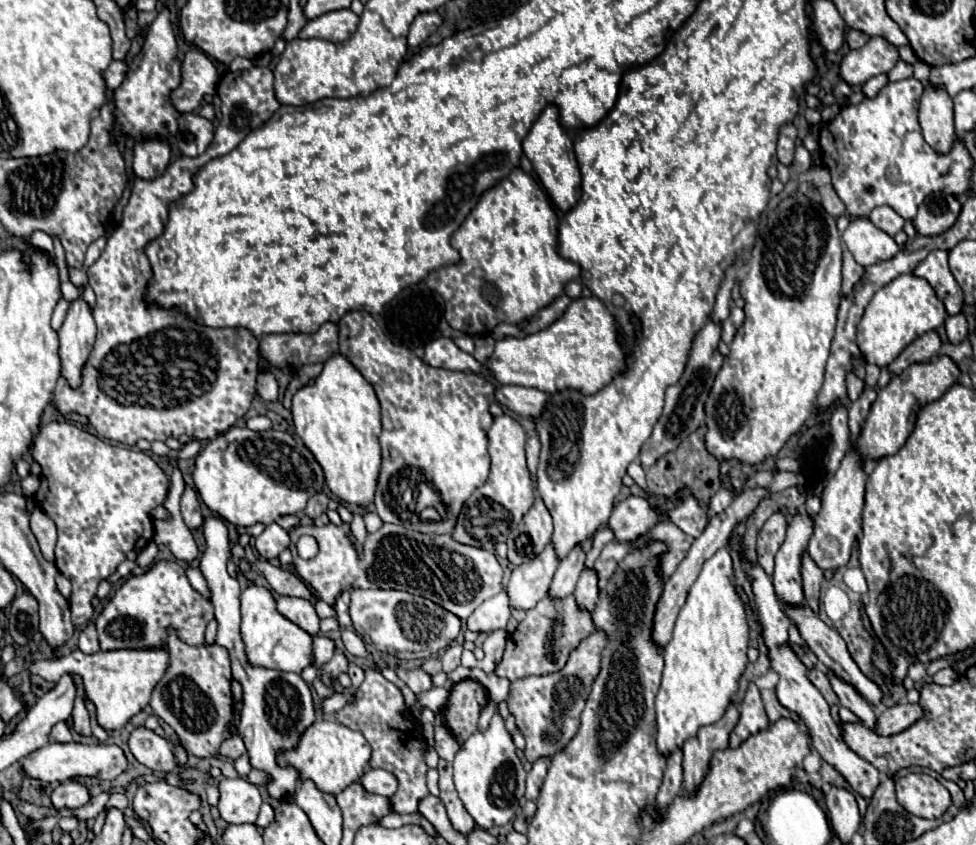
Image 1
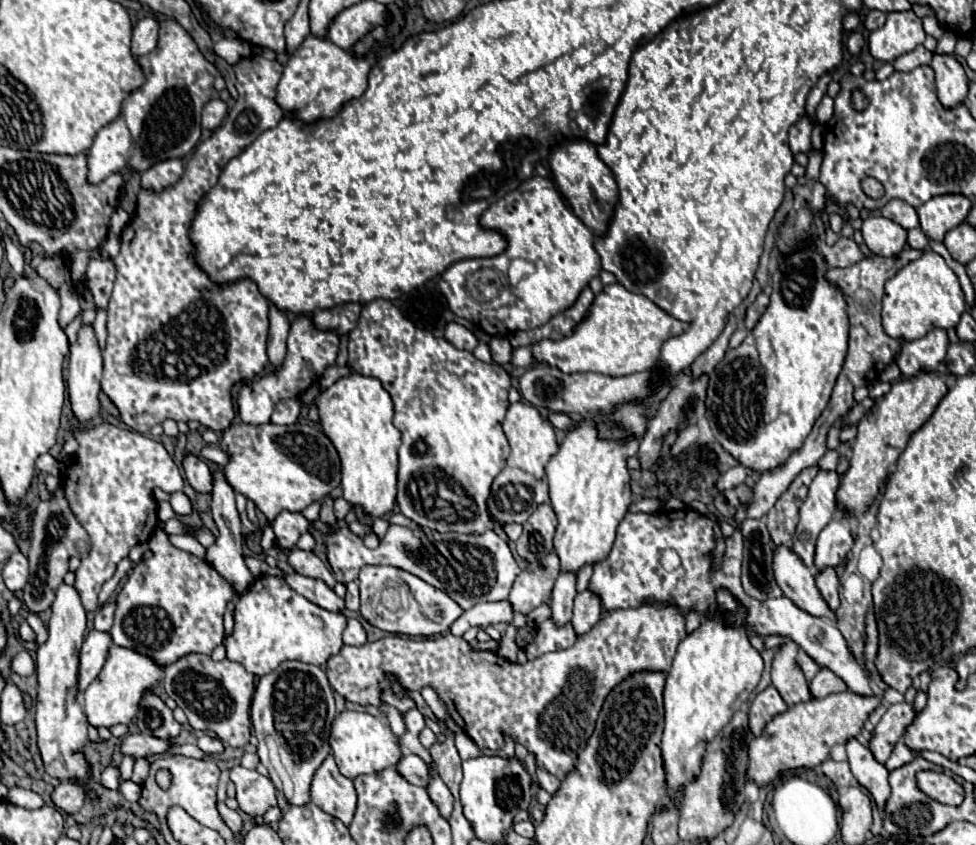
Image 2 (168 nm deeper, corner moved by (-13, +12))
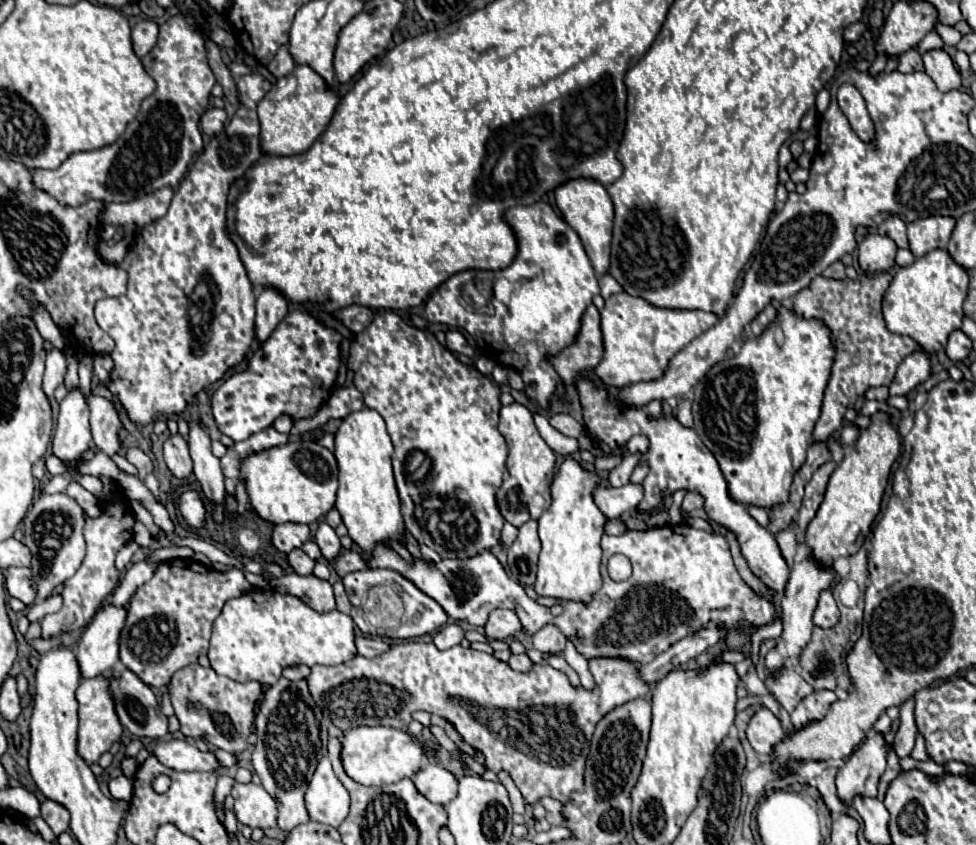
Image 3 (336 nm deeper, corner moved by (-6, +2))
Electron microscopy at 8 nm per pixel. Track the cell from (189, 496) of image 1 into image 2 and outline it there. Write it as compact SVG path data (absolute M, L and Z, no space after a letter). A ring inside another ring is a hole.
M187 453L183 457L183 469L185 469L185 477L189 481L189 485L199 491L199 493L211 493L211 471L209 467L205 465L205 461L197 455L191 455Z

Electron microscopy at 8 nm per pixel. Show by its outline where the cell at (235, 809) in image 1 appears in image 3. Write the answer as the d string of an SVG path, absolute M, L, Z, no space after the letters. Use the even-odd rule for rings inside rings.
M234 783L234 813L240 823L248 827L274 827L276 825L276 801L272 795L254 783Z

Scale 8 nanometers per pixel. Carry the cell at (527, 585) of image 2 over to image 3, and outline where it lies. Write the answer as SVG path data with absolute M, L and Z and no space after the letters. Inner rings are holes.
M496 609L490 613L490 619L486 623L486 635L488 639L506 639L522 629L522 623L512 609Z

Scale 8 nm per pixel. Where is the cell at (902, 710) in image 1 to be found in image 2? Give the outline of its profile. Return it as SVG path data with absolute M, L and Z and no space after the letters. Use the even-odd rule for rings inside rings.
M897 703L891 705L887 709L887 713L883 715L883 719L875 725L871 739L867 743L869 751L873 751L873 757L879 763L885 763L891 757L891 751L895 747L895 743L901 739L903 729L913 723L915 719L915 709L909 703Z

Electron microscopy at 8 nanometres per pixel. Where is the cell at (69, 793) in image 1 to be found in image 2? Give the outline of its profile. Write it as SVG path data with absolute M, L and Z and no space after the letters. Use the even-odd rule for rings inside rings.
M61 781L53 789L51 799L53 799L55 807L59 807L61 811L71 815L71 813L77 813L83 807L83 803L85 803L85 791L79 785L75 785L73 781Z

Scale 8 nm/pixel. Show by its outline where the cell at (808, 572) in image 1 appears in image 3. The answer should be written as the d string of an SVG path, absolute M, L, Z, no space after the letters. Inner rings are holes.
M826 589L820 593L820 599L818 599L818 607L814 611L814 625L822 627L822 629L828 629L828 627L834 627L840 619L840 611L836 607L836 601L832 597L832 593Z

